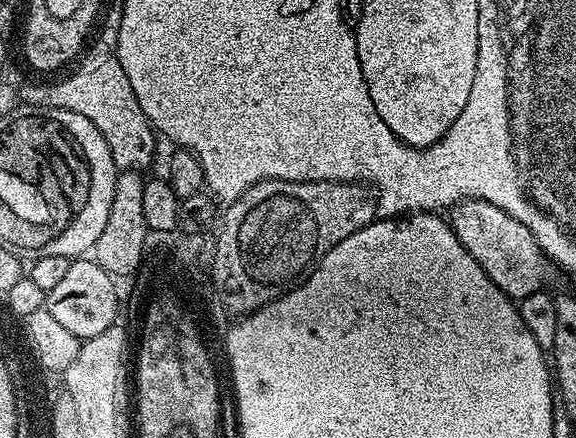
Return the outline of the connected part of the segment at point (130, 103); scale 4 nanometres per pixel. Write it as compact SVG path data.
M109 56L98 64L97 70L77 70L50 86L21 86L19 98L22 103L31 106L50 106L67 112L75 112L83 116L83 120L91 120L95 128L107 140L113 153L113 162L118 171L132 170L145 172L153 162L153 153L157 150L158 135L143 112L139 100L135 96L135 88L131 88L131 80L127 80L127 72L123 72L123 64L119 64L116 56Z

